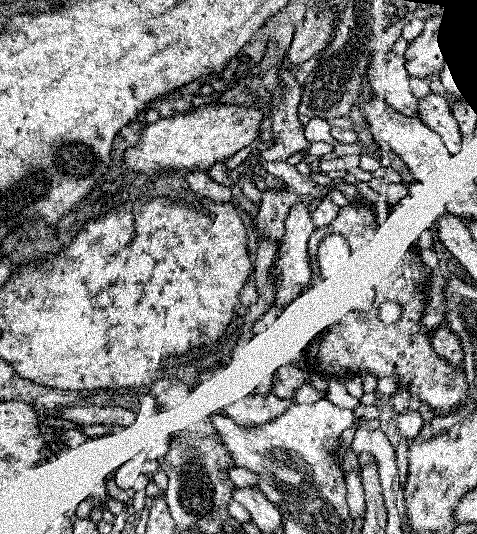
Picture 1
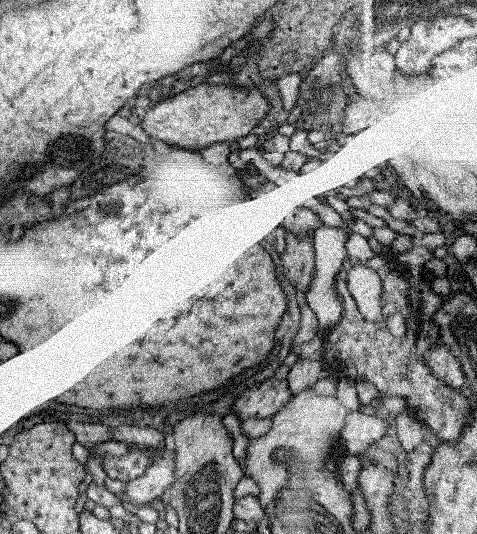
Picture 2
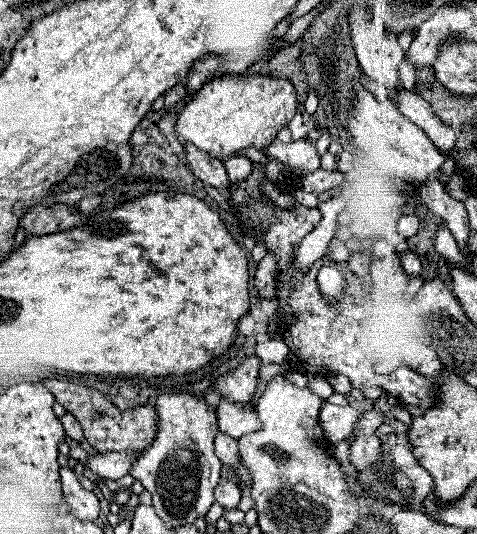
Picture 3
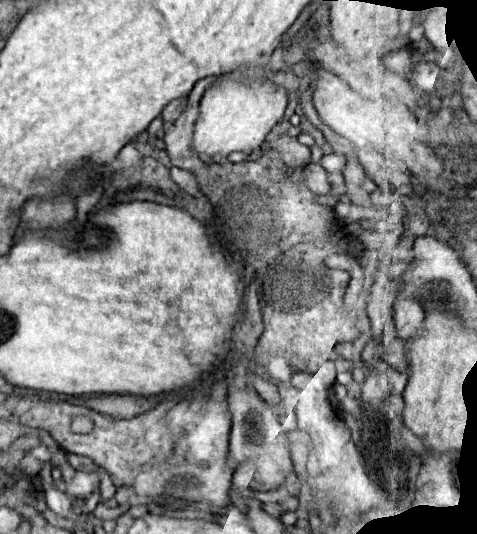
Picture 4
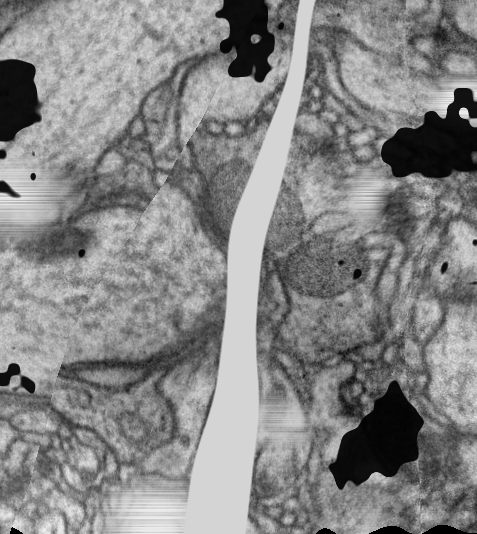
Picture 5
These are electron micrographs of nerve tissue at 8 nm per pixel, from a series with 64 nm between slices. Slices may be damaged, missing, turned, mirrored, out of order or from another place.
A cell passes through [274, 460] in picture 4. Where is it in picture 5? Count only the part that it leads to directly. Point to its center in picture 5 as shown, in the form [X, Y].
[277, 465]

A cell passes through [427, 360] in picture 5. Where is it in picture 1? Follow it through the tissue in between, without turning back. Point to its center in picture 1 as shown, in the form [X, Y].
[449, 458]

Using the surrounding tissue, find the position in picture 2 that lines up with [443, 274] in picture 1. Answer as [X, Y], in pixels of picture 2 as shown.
[451, 299]

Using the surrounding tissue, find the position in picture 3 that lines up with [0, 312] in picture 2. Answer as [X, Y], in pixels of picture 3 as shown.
[1, 315]

